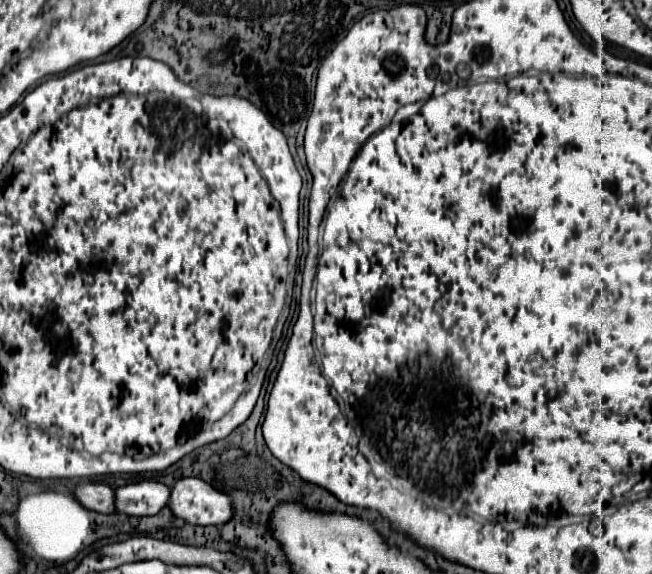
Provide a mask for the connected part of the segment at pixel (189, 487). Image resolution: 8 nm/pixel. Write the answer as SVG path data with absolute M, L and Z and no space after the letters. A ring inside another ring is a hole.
M198 477L176 479L168 509L190 525L222 525L232 515L230 499Z

